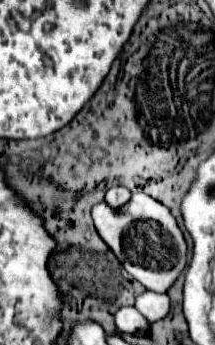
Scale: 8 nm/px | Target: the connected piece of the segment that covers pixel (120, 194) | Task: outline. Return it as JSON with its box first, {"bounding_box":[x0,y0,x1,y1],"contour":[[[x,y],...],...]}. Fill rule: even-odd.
{"bounding_box":[104,186,131,208],"contour":[[[119,186],[119,188],[110,188],[107,190],[104,201],[111,208],[121,208],[127,200],[131,198],[131,192],[127,190],[127,188],[123,188],[123,186]]]}

